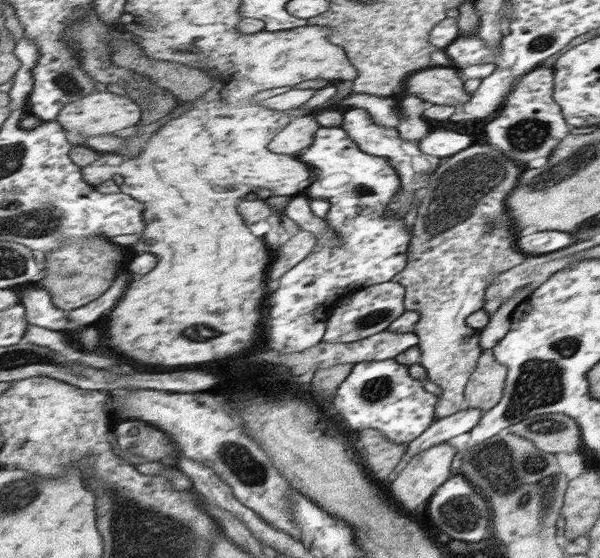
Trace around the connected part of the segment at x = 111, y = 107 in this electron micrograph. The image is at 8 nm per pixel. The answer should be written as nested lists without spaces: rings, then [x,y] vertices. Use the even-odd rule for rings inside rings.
[[[98,90],[66,105],[66,109],[62,110],[57,120],[64,125],[74,145],[84,146],[87,145],[87,139],[90,136],[122,133],[122,129],[128,129],[132,125],[142,125],[142,109],[130,97],[124,97],[108,90],[106,92]]]

